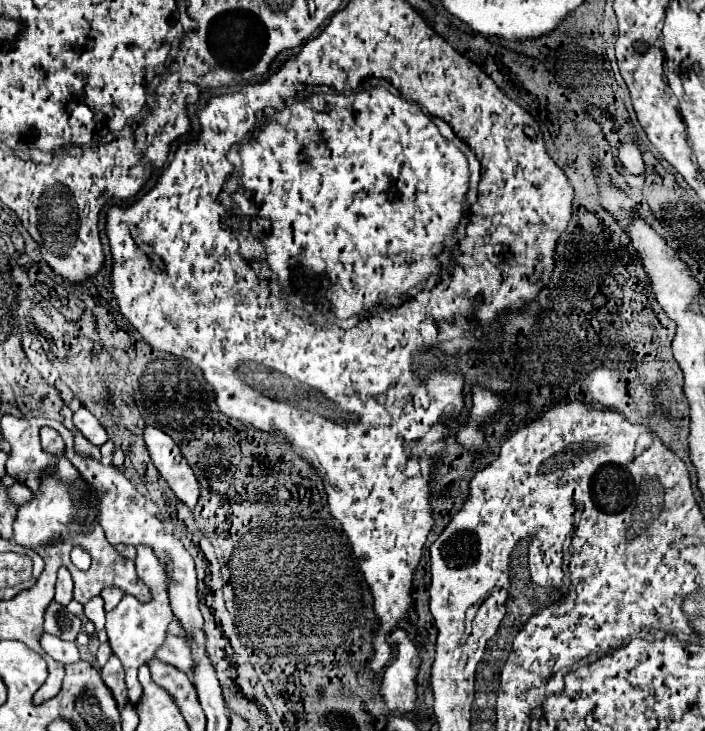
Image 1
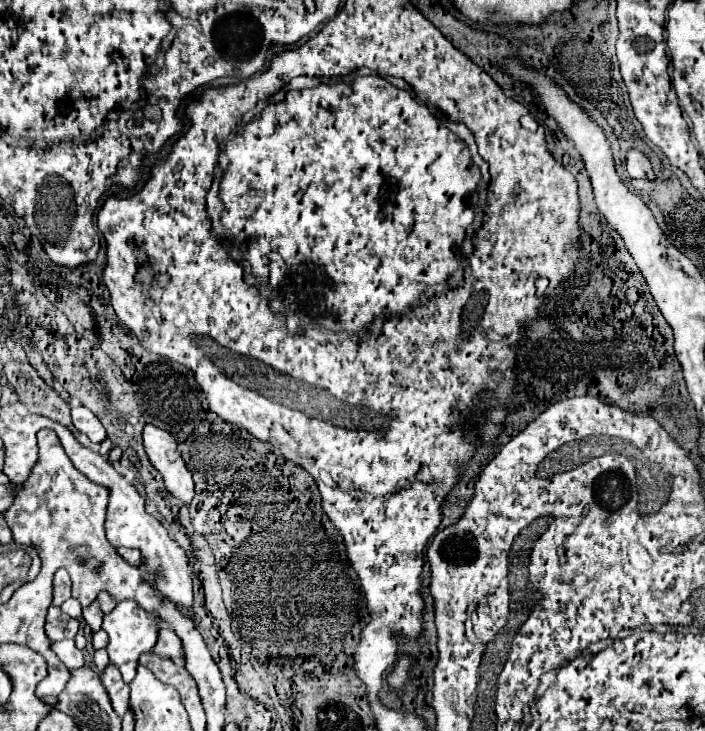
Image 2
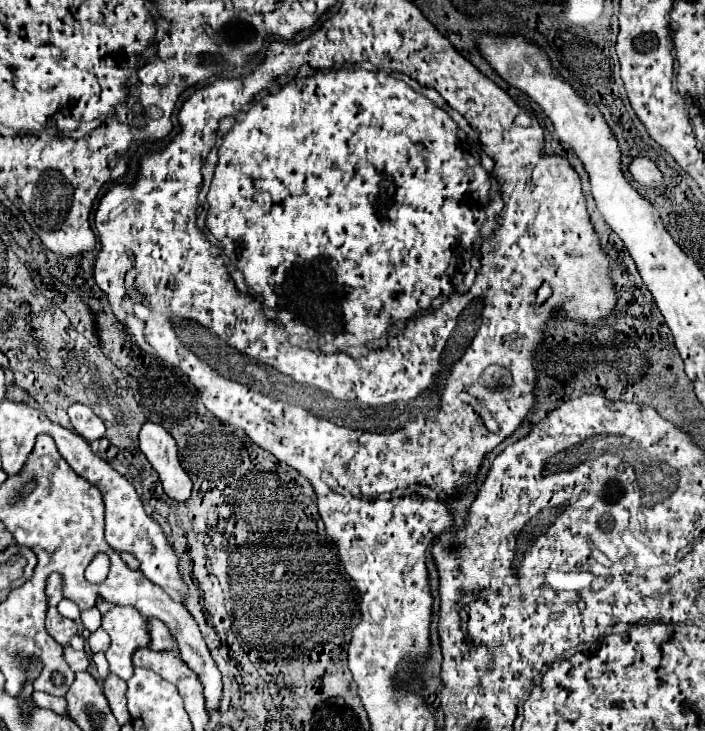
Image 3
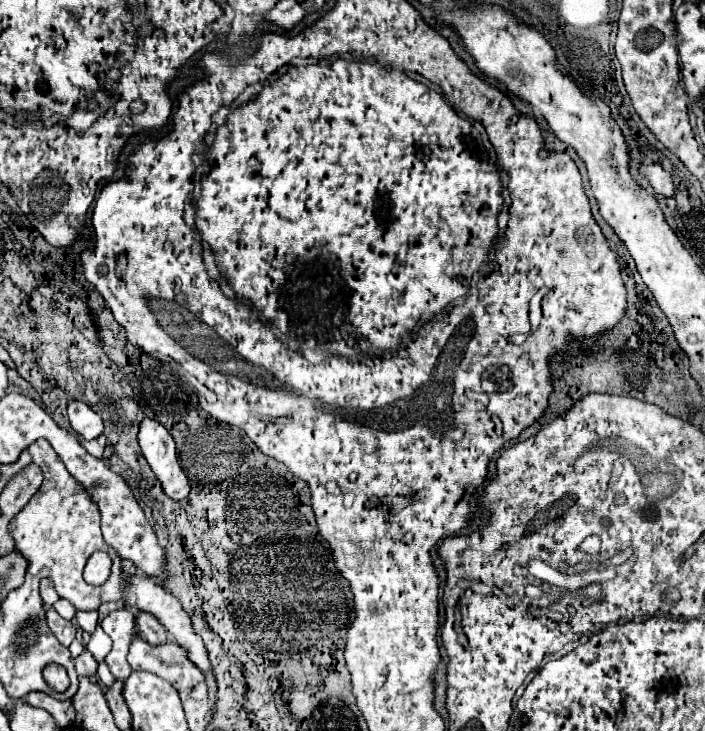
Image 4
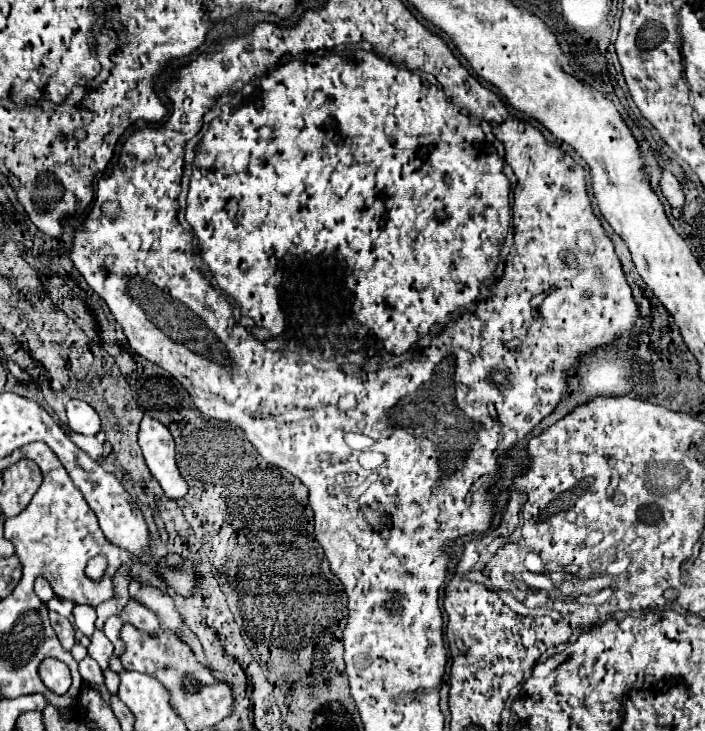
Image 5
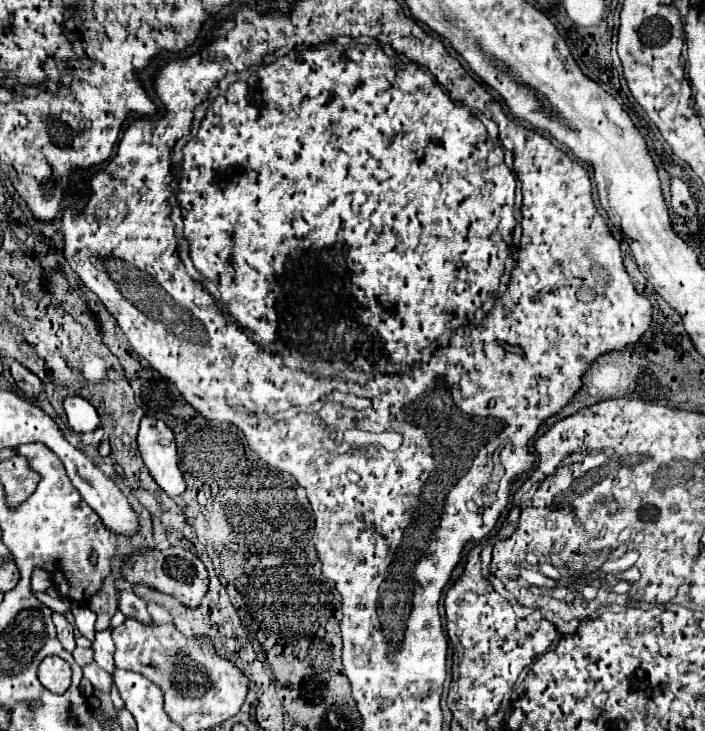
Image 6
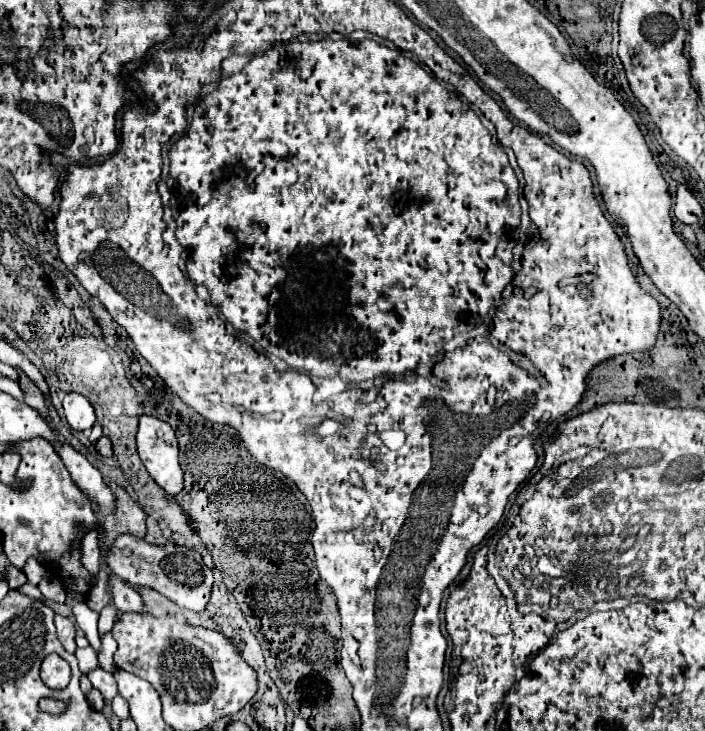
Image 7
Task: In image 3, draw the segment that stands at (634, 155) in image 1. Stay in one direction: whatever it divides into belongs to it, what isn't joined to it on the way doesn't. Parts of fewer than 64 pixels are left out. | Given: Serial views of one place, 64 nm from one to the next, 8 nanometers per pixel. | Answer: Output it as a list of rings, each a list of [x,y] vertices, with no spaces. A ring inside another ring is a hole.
[[[636,156],[632,158],[630,166],[628,166],[630,176],[644,184],[644,186],[654,186],[654,188],[664,188],[664,180],[662,180],[662,172],[656,168],[656,164],[650,158],[644,156]]]

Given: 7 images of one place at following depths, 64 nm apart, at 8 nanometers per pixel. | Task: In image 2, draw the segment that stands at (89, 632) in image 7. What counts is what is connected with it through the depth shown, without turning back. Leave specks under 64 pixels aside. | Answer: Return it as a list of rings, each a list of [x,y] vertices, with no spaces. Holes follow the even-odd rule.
[[[94,600],[88,608],[84,608],[84,612],[82,612],[82,616],[84,616],[84,620],[86,620],[86,624],[94,630],[94,632],[98,632],[100,630],[100,626],[102,626],[102,618],[104,618],[104,614],[102,614],[102,610],[100,610],[100,604]]]

